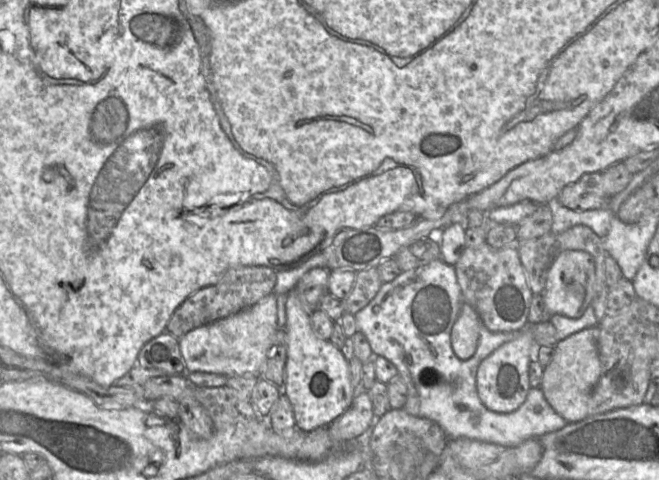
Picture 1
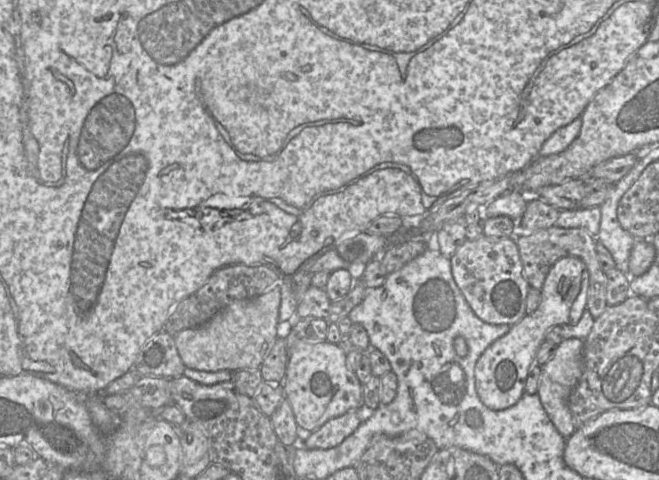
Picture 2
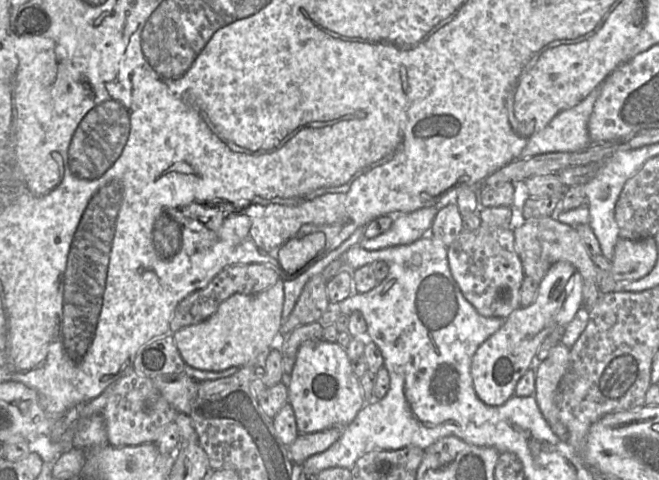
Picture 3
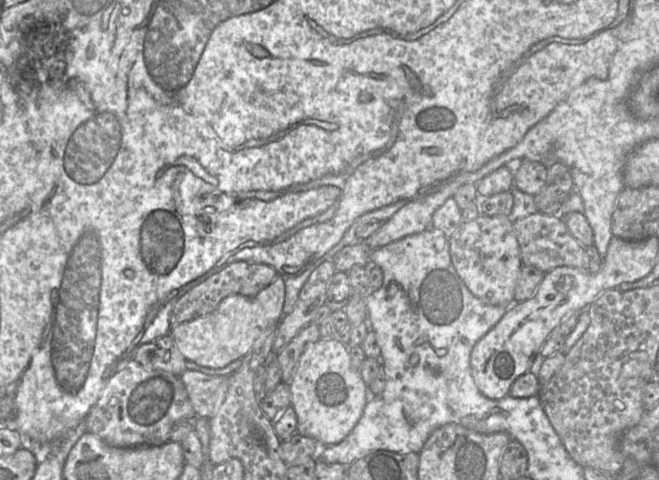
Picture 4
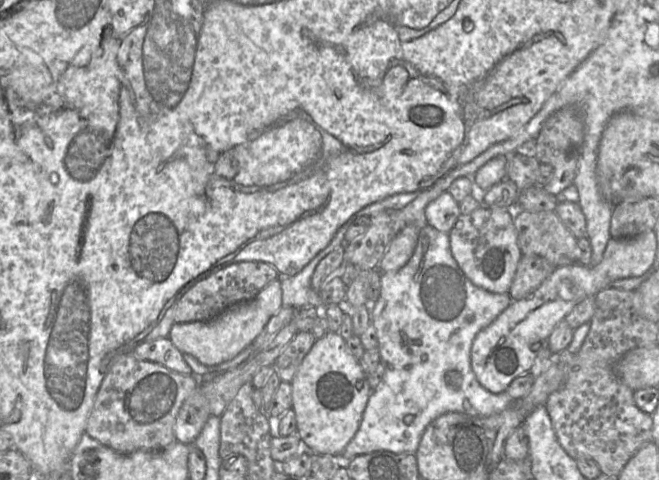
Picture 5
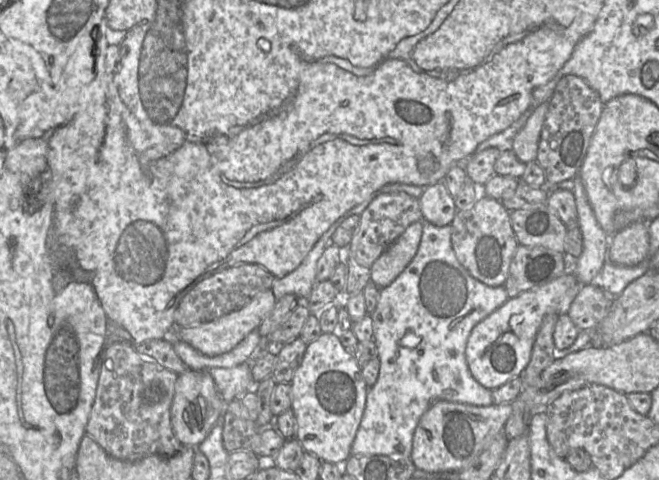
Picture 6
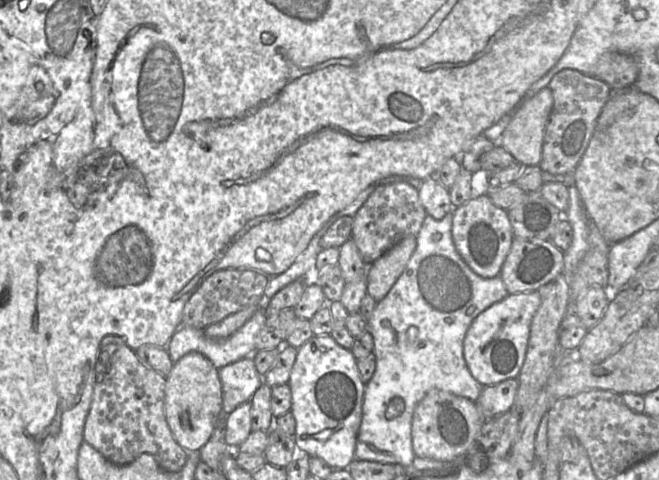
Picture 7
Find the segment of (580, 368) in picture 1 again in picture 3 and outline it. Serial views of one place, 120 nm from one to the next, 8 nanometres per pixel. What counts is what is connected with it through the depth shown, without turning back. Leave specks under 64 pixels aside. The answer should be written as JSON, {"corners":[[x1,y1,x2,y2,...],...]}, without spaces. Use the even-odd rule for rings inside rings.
{"corners":[[558,343,548,356,540,362,536,370,534,392,540,412,553,433,564,442,567,442,568,432,558,416,554,397,568,368,569,358,570,348]]}

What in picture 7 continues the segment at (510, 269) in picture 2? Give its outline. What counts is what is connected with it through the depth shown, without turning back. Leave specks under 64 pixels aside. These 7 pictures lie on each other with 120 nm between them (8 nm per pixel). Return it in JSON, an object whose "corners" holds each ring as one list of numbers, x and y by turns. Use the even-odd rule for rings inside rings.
{"corners":[[487,194,472,197,453,209,452,236,456,250,473,272,481,277,500,276,514,234,505,209,496,206]]}

